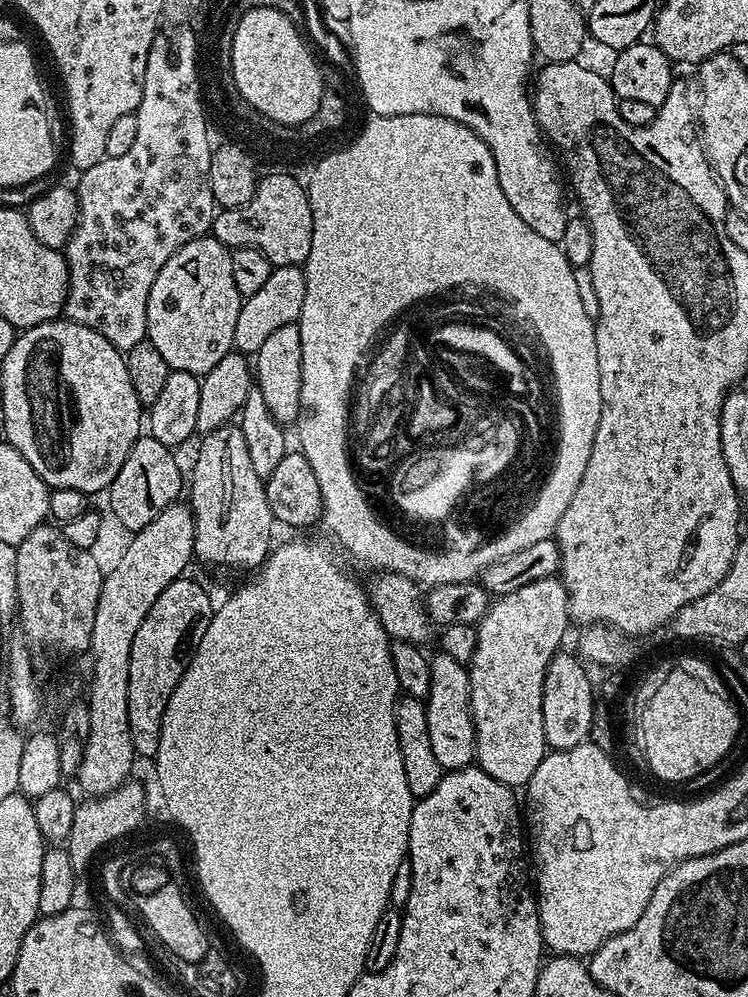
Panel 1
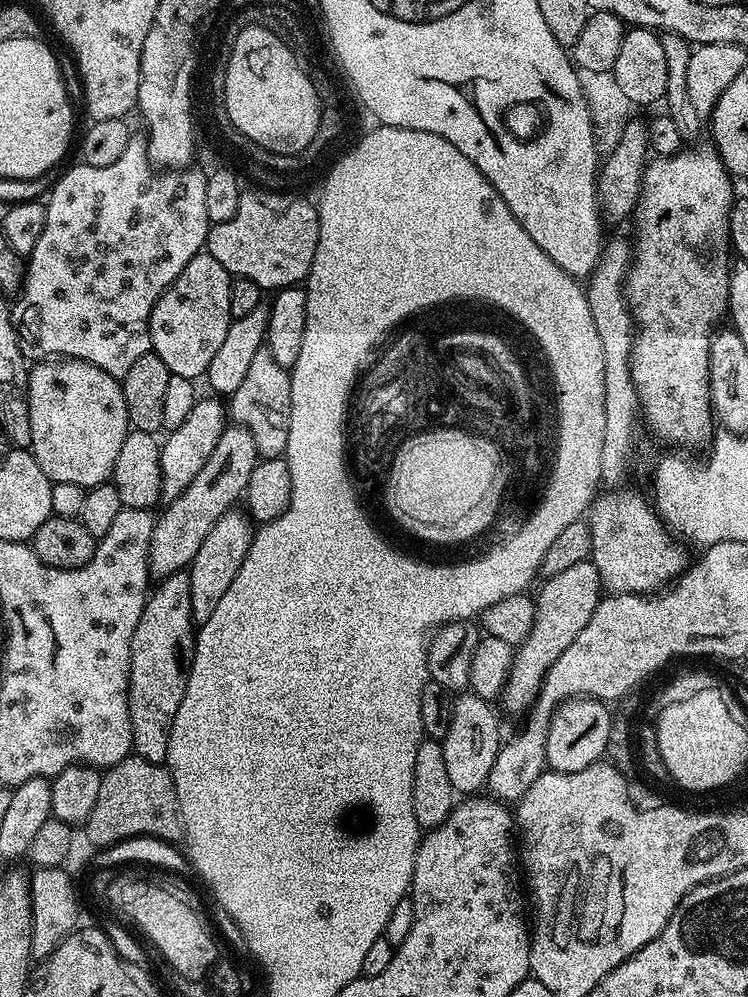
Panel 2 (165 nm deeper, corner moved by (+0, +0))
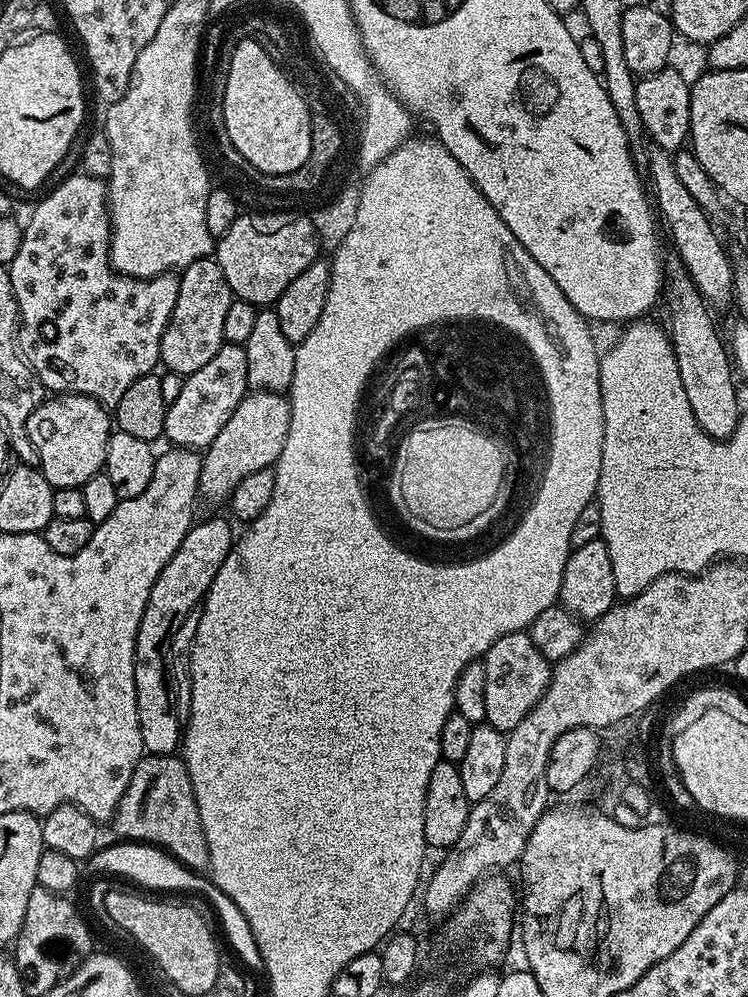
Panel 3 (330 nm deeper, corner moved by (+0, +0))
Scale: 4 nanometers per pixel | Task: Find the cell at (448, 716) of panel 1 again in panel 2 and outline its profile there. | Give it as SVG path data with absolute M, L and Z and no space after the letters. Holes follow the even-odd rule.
M471 690L455 697L450 730L446 730L442 743L450 786L454 786L458 794L479 793L487 785L490 770L494 770L494 758L498 758L502 736L500 740L500 720L492 707L489 701L475 696Z

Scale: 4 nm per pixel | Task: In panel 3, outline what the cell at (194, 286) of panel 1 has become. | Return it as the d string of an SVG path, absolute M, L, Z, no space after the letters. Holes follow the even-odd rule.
M215 258L190 262L179 277L178 302L174 302L170 322L162 334L160 364L167 371L185 377L194 374L194 370L202 370L202 366L206 366L206 362L210 362L210 358L214 358L224 345L222 326L226 323L226 310L230 310L234 297L226 282L226 274L222 274Z

